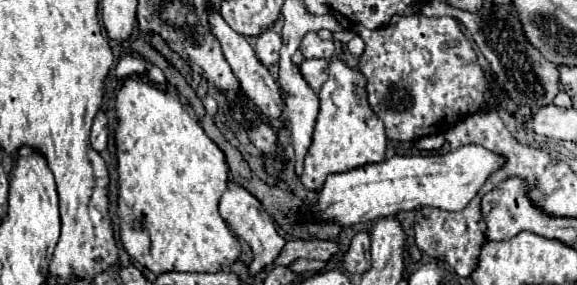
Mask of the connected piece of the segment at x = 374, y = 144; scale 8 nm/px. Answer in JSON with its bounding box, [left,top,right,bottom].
[301,61,385,191]

